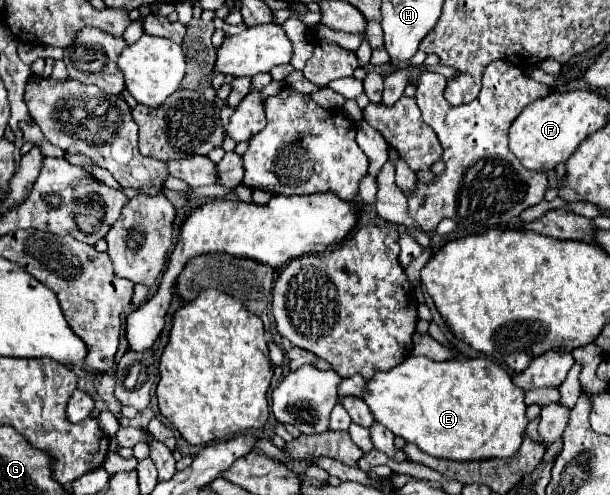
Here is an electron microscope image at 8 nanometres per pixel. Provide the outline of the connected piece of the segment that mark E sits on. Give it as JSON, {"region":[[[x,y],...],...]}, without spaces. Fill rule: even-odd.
{"region":[[[410,355],[406,361],[402,361],[402,365],[396,365],[384,373],[374,373],[374,377],[366,381],[366,393],[362,399],[378,423],[388,427],[406,443],[414,443],[420,451],[438,459],[480,461],[490,457],[512,457],[518,451],[522,435],[528,427],[524,391],[512,383],[510,375],[502,367],[486,357],[456,357],[436,363],[422,355]]]}

